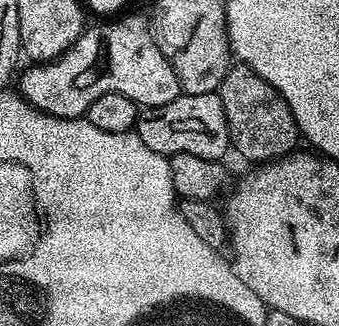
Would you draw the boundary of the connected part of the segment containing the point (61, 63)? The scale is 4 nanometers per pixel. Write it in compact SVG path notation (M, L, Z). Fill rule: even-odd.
M123 17L100 21L100 26L88 25L60 58L28 65L28 70L18 75L21 97L40 114L54 118L84 117L89 104L109 92L129 96L140 108L164 106L178 98L178 83L165 83L167 61L153 40L148 19Z

